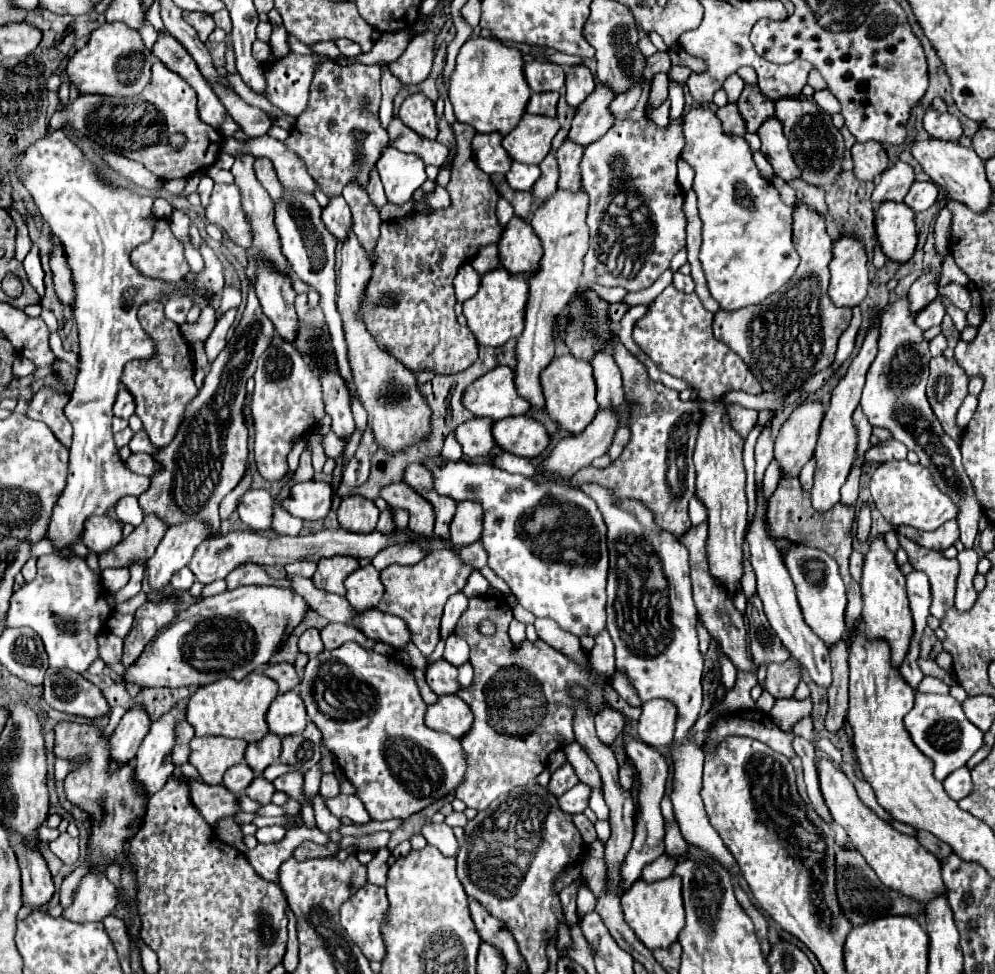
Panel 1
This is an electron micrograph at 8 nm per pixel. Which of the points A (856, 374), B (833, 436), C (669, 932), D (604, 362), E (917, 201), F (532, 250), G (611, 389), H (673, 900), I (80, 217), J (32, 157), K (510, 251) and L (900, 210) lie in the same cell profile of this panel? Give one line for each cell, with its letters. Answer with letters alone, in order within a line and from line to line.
A B
C H
D G
E
F K
I J
L

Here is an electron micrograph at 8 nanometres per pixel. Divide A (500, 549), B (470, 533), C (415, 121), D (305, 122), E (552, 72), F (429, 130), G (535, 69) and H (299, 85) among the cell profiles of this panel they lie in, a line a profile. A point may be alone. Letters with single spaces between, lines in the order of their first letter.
A
B
C F
D
E G
H

